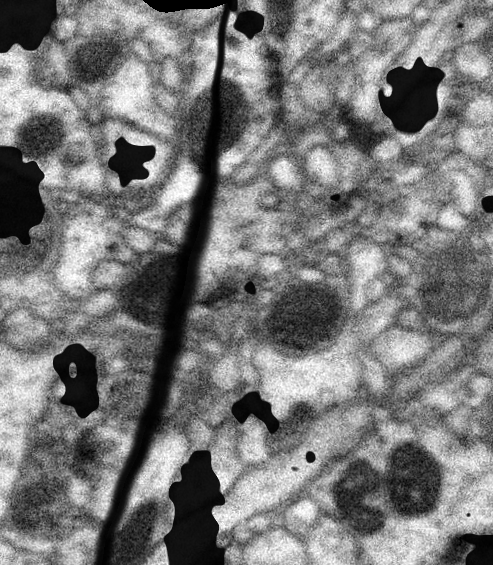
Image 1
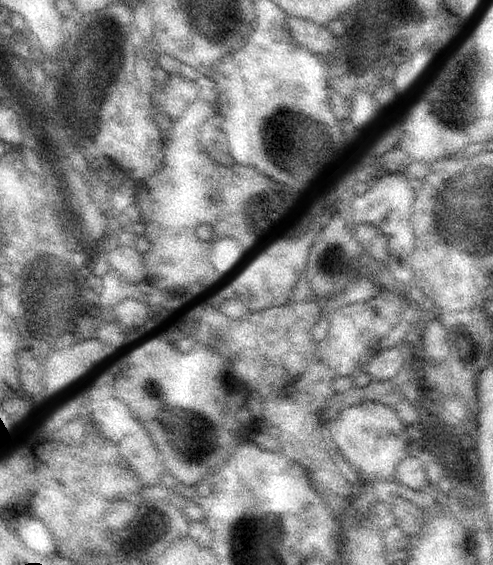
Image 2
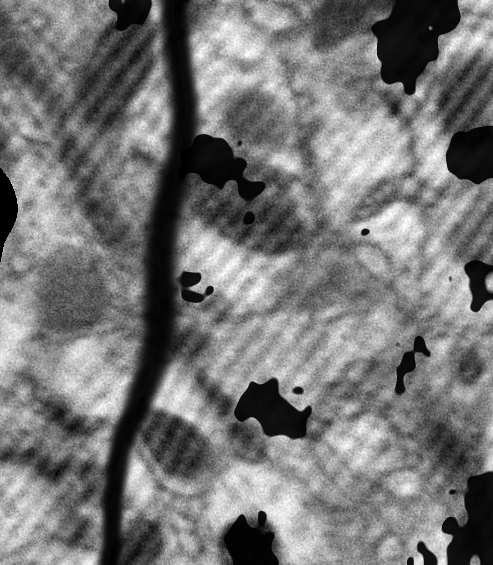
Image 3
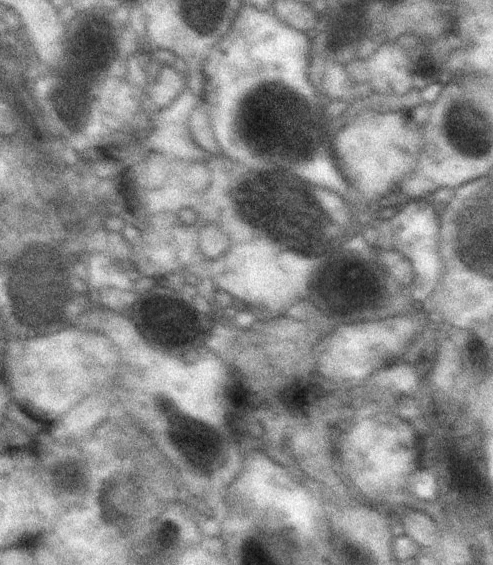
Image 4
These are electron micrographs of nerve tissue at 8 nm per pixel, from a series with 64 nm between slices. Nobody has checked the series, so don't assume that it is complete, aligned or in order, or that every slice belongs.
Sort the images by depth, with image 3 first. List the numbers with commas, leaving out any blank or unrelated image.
3, 2, 4, 1

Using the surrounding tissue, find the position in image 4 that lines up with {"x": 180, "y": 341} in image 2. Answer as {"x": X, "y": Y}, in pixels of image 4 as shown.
{"x": 190, "y": 351}

